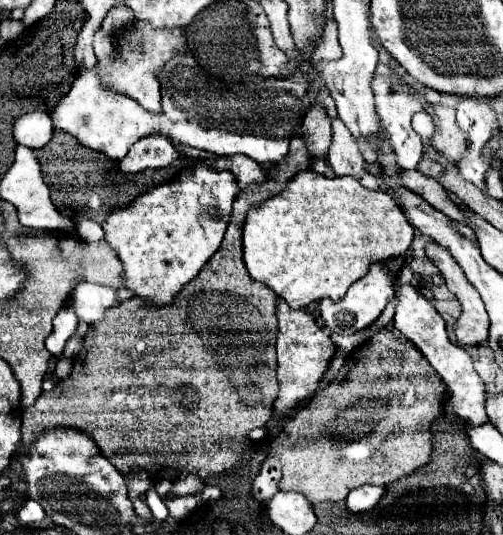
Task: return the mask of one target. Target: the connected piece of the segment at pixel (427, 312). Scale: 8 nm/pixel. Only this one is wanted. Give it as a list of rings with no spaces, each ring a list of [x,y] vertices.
[[[403,283],[399,287],[397,299],[399,301],[397,301],[397,309],[395,309],[395,327],[409,341],[415,343],[415,347],[425,355],[425,359],[431,363],[431,367],[449,385],[449,389],[451,389],[449,407],[453,409],[453,415],[463,419],[463,421],[469,421],[473,425],[485,423],[487,421],[487,415],[485,415],[485,385],[483,385],[481,377],[477,375],[477,371],[473,369],[473,361],[471,361],[469,353],[463,347],[453,345],[449,341],[447,331],[445,331],[445,321],[435,311],[435,307],[411,283]]]

